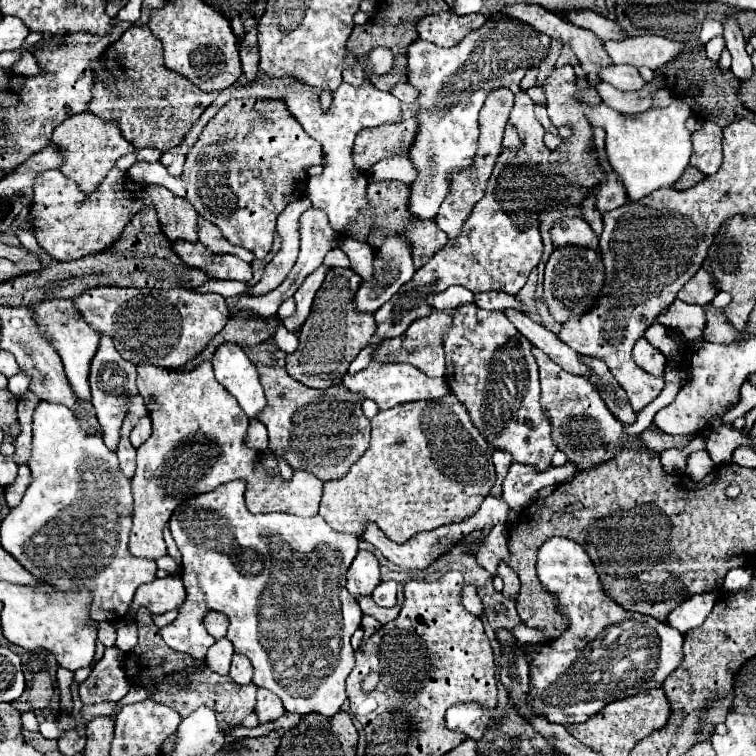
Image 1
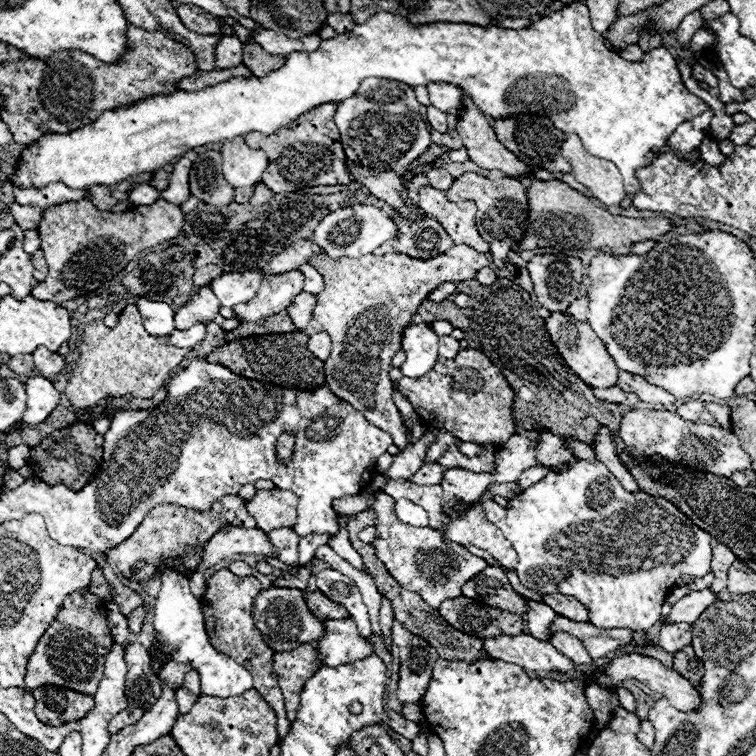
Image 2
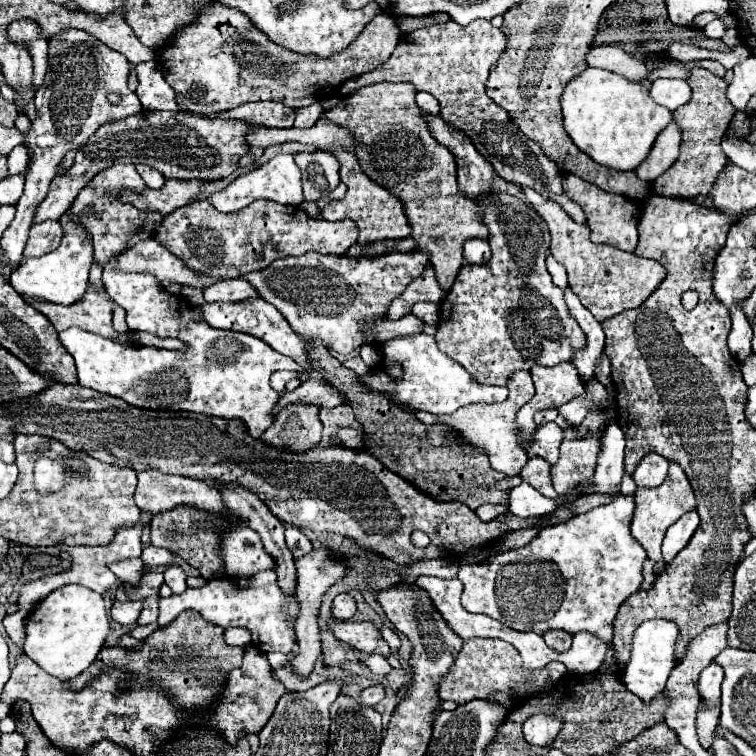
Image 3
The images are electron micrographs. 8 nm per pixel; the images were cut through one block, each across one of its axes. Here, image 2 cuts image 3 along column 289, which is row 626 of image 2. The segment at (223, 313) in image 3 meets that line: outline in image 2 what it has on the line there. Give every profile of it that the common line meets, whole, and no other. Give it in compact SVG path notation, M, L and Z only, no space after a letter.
M350 618L342 620L324 620L324 640L318 640L314 646L322 660L322 666L340 666L346 662L362 660L370 656L372 644L360 638L356 624Z

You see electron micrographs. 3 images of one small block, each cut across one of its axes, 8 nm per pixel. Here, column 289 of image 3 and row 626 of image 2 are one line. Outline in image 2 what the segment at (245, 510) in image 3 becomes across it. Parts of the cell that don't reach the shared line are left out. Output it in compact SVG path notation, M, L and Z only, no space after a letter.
M556 616L550 624L550 632L568 632L576 638L580 638L590 656L592 658L604 658L612 652L616 652L616 648L628 644L632 640L632 632L628 632L626 628L612 628L612 630L604 630L604 628L596 628L588 622L574 622L568 620L564 616Z

